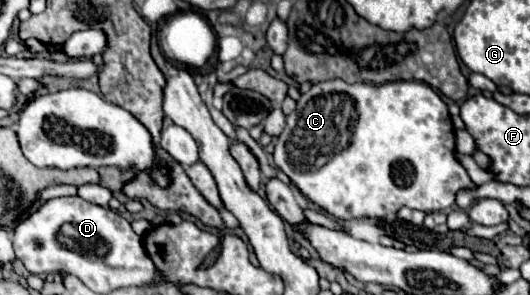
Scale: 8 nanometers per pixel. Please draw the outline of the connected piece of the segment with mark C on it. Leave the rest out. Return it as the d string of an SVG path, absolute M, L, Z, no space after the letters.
M332 79L312 85L286 117L286 127L276 141L274 163L310 201L338 219L382 219L400 207L412 207L424 213L446 211L456 203L458 191L476 187L456 159L456 137L448 105L438 91L420 81L374 85Z

